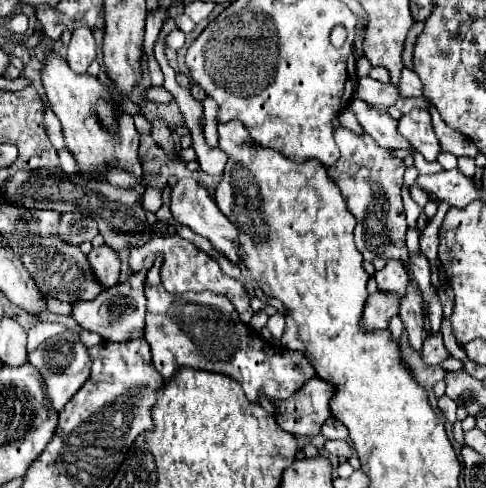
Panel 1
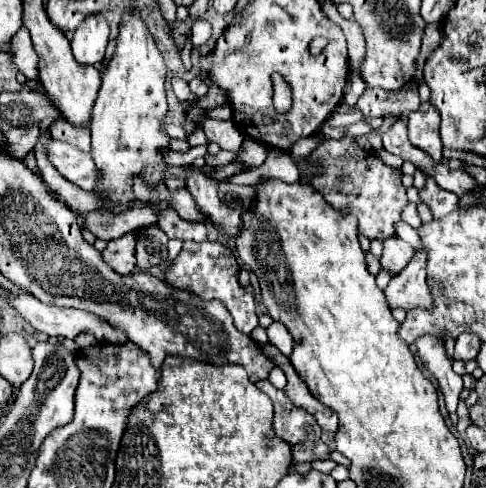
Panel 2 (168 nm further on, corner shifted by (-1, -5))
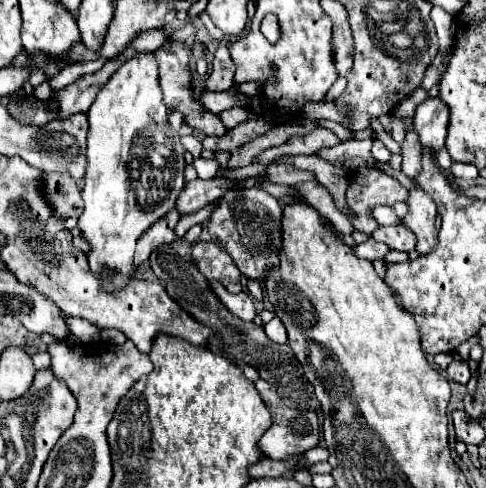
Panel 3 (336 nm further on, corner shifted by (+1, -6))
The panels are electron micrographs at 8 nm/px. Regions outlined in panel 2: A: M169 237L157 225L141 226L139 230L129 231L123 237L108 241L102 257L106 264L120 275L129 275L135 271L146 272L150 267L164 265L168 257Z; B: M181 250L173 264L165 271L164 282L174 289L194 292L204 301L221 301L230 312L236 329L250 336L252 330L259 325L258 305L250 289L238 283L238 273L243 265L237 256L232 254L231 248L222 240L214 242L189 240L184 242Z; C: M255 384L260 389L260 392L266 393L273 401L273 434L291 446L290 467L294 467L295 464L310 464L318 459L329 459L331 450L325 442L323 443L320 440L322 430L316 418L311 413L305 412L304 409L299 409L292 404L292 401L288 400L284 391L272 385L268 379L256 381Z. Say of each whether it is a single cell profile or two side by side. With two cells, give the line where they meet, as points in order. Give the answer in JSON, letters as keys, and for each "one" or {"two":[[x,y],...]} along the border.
{"A":{"two":[[138,231],[135,247],[136,270]]},"B":"one","C":{"two":[[319,440],[303,440],[290,445]]}}

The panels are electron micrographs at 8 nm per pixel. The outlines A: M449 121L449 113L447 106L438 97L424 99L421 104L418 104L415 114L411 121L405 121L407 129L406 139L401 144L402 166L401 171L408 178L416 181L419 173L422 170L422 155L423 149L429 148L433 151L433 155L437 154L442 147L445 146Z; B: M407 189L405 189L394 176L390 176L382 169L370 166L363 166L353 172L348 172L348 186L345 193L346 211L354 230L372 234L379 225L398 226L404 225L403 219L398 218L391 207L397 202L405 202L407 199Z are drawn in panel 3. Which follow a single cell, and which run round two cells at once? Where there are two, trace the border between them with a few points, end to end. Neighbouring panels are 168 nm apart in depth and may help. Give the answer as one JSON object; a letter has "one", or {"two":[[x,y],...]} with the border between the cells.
{"A":{"two":[[412,120],[413,131],[423,148]]},"B":{"two":[[390,207],[379,205],[372,212],[373,217],[379,224]]}}

